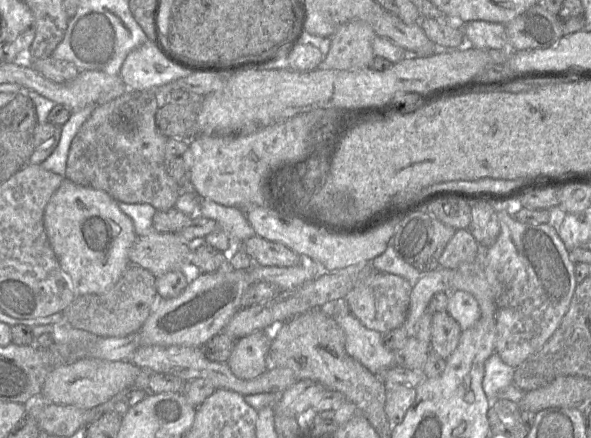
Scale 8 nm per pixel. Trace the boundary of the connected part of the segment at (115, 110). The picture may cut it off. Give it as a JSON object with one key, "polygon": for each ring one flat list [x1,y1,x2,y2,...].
{"polygon":[[129,90,125,94,97,107,73,138,66,163,64,179,109,194,116,201,128,204,149,204,156,210,175,207,180,186,165,167,165,148,169,137,163,135,155,121,160,106,153,91]]}

